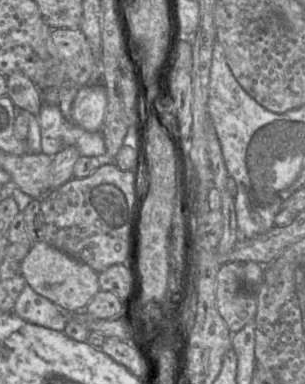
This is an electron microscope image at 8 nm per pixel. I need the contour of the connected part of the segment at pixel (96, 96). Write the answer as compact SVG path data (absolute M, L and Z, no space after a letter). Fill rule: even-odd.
M101 82L87 84L79 89L72 105L71 120L88 132L102 129L107 107L107 91Z

